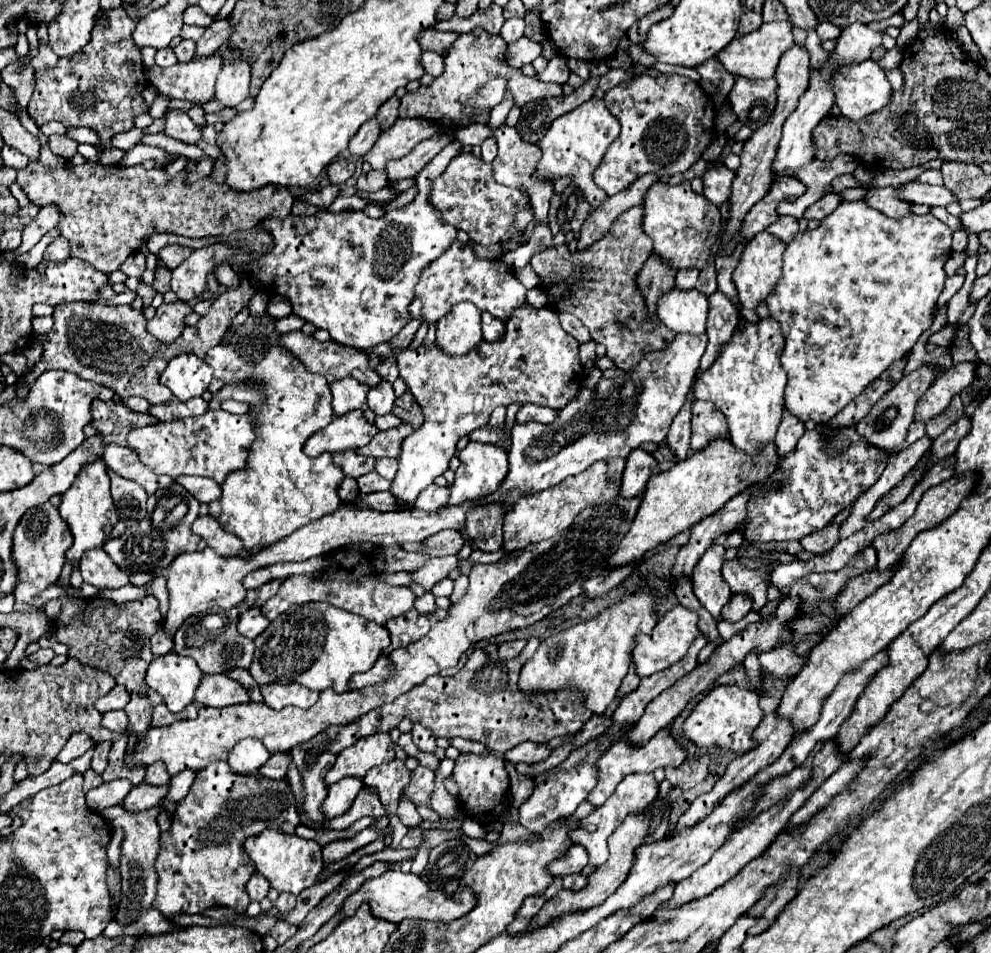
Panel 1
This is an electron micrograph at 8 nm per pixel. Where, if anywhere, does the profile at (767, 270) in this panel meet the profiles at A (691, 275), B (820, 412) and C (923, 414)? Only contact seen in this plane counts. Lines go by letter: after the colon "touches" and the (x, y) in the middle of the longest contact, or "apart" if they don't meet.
A: apart
B: touches (781, 275)
C: apart

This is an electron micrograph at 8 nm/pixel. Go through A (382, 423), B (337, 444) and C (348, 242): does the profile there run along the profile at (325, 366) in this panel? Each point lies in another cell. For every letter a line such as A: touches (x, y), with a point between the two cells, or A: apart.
A: apart
B: apart
C: touches (356, 348)

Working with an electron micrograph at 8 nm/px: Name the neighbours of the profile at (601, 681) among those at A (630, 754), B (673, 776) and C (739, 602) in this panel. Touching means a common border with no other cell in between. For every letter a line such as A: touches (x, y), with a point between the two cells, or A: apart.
A: apart
B: apart
C: apart

